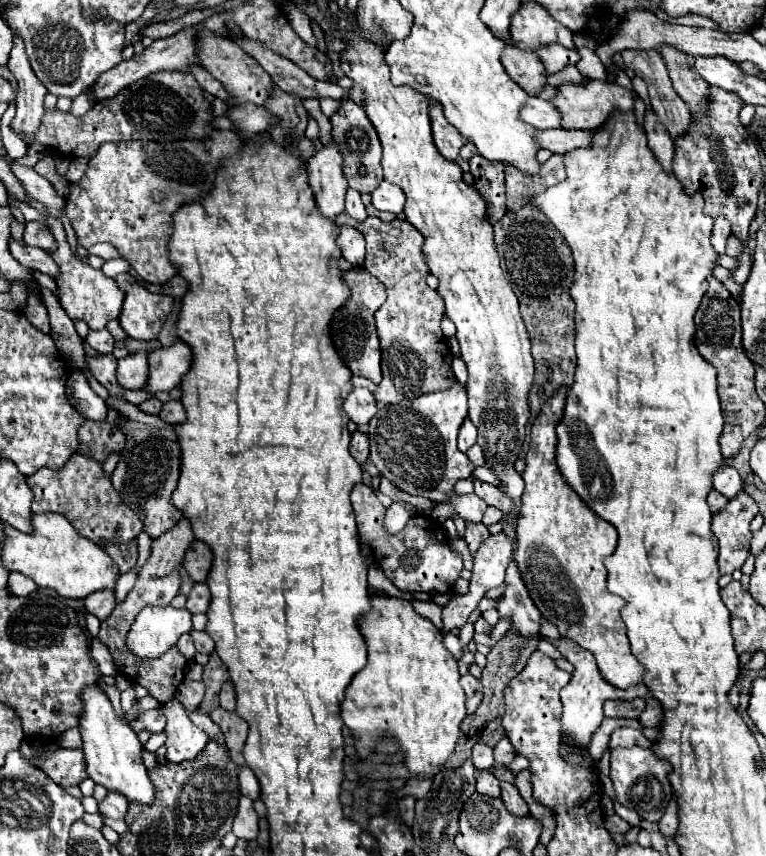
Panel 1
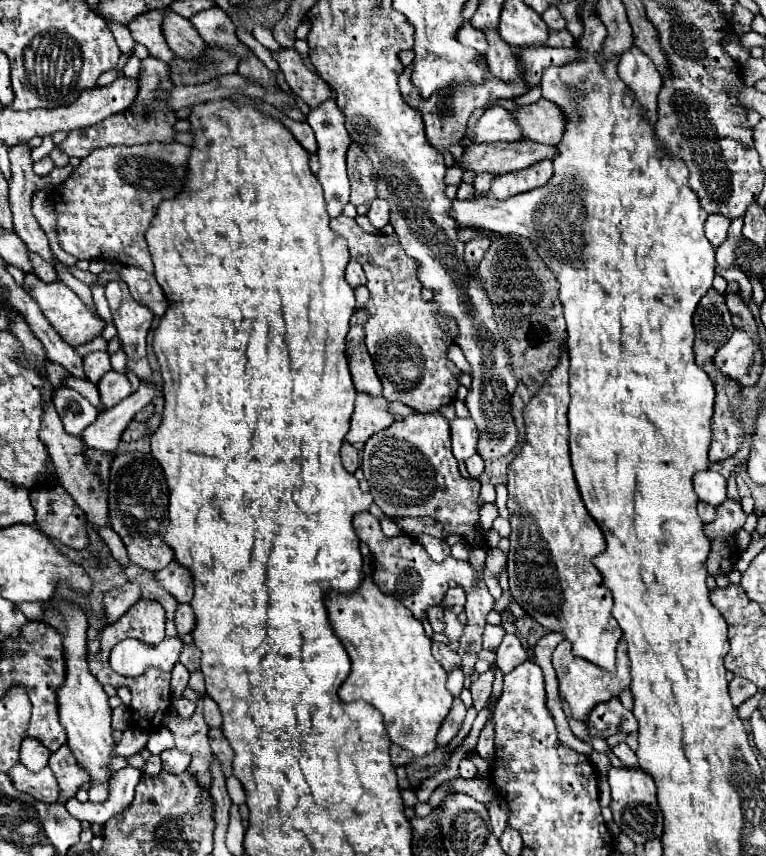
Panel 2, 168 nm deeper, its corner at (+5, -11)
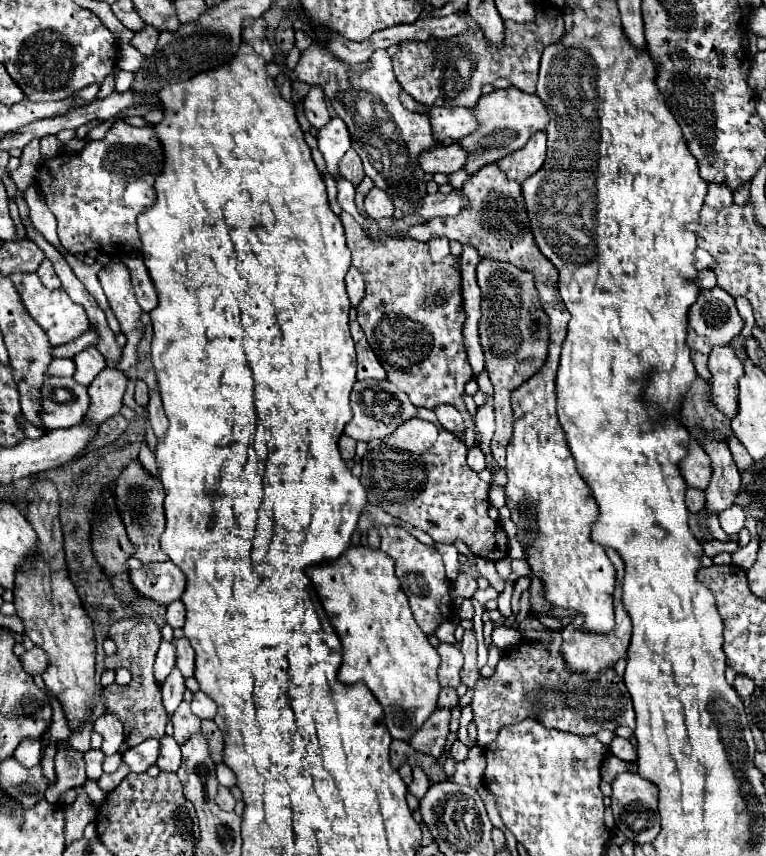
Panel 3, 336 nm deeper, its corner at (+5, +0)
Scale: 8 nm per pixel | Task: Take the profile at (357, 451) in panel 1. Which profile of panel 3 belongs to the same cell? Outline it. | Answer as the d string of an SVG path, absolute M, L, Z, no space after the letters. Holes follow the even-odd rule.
M342 435L342 437L340 437L338 447L340 447L340 453L342 453L342 459L344 459L344 461L354 459L354 455L356 455L356 441L354 441L352 437Z

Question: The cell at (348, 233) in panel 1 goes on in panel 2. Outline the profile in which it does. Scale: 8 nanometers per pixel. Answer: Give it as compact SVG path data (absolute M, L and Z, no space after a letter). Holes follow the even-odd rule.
M350 260L350 262L348 262L348 266L346 266L346 280L348 280L348 284L350 284L352 288L356 288L356 286L360 286L360 284L366 282L364 270L362 270L360 262L356 262L356 260Z

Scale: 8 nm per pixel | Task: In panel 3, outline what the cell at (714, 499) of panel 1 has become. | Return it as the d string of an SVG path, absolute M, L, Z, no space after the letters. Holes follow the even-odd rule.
M688 487L686 489L686 507L690 513L700 513L704 509L704 491L698 491L698 489L692 489Z

